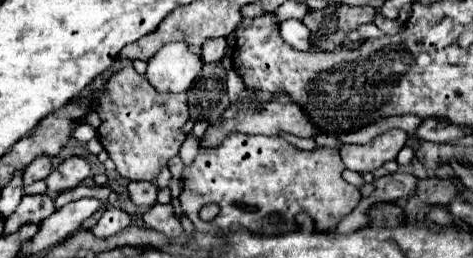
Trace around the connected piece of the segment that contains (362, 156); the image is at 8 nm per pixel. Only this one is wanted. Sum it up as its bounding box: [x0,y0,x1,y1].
[339,129,409,171]

